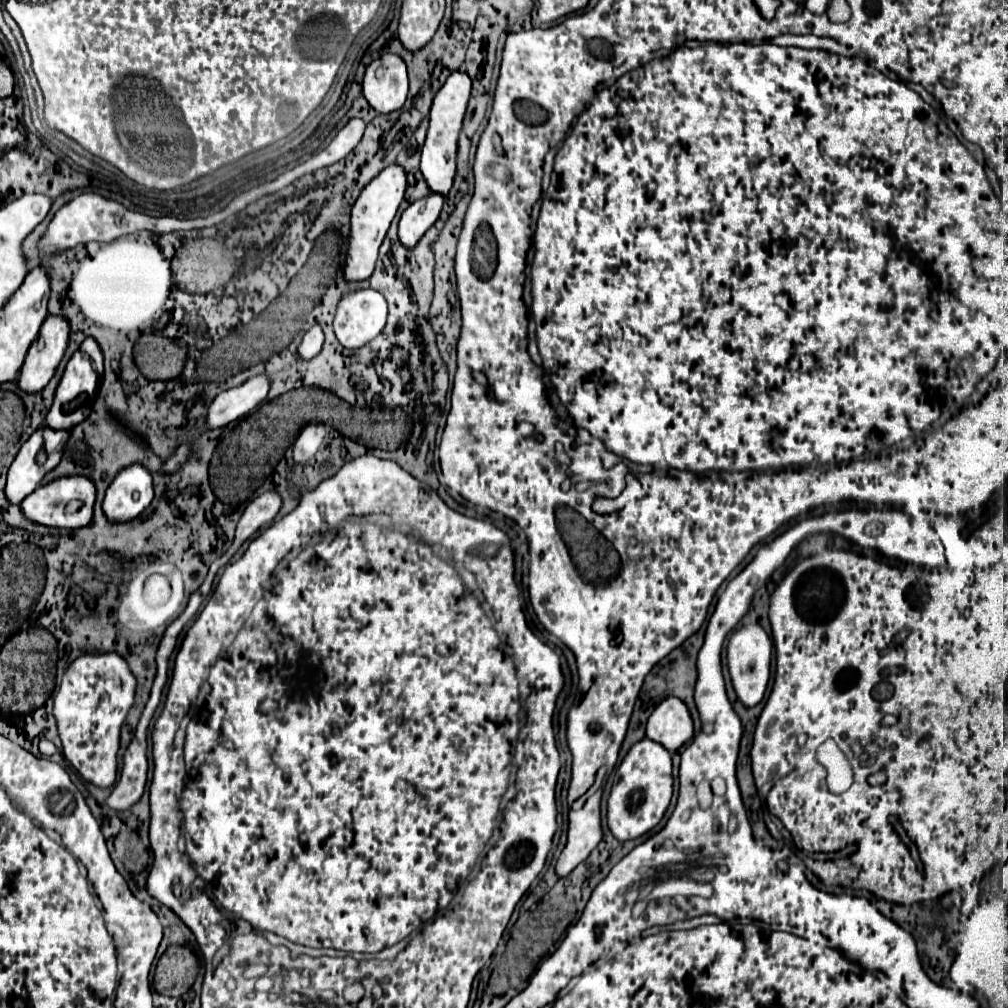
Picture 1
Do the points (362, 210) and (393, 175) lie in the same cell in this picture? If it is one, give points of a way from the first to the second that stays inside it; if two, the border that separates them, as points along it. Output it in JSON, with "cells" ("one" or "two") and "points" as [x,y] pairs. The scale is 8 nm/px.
{"cells":"one","points":[[360,207]]}

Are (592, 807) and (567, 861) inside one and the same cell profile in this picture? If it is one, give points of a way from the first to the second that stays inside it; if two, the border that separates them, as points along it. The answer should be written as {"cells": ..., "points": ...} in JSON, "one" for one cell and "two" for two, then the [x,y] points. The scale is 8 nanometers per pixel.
{"cells":"one","points":[[580,833]]}

